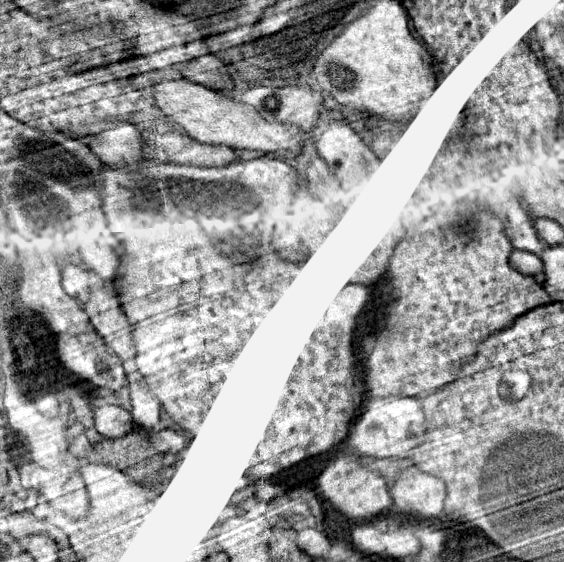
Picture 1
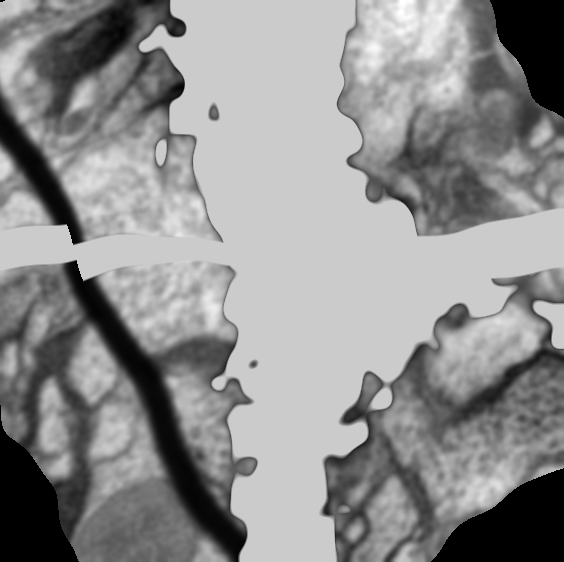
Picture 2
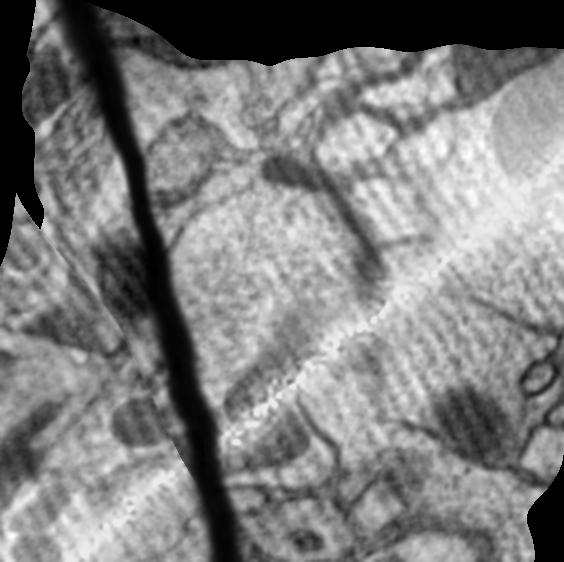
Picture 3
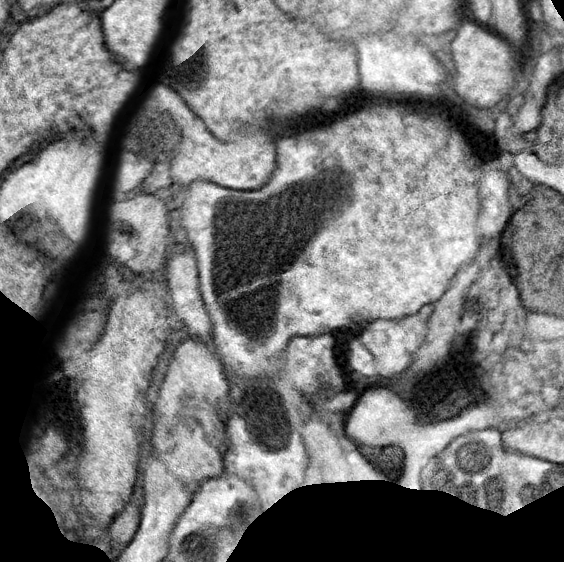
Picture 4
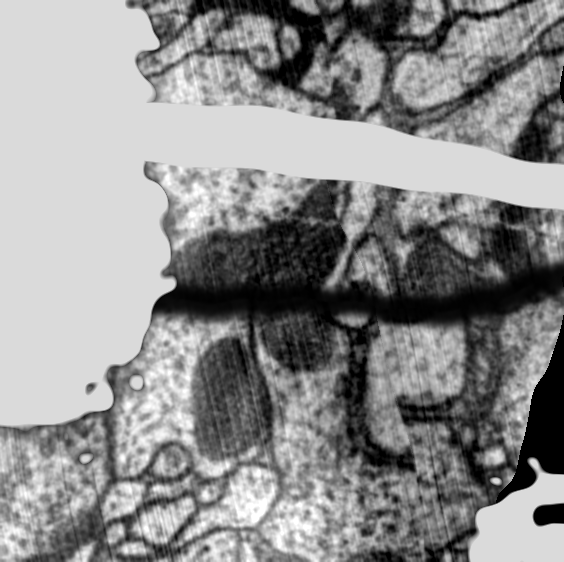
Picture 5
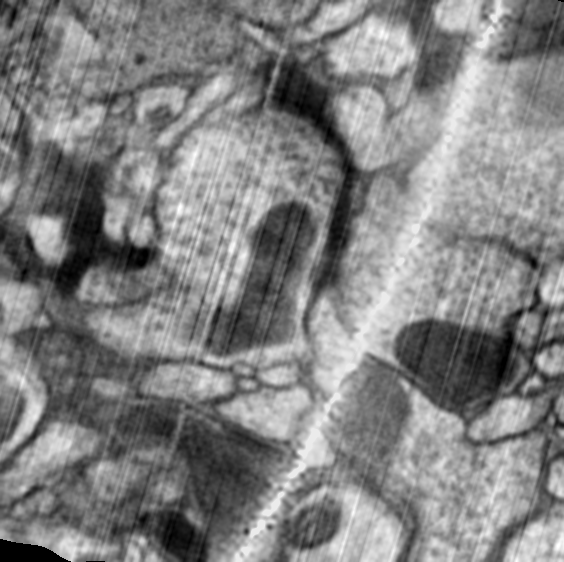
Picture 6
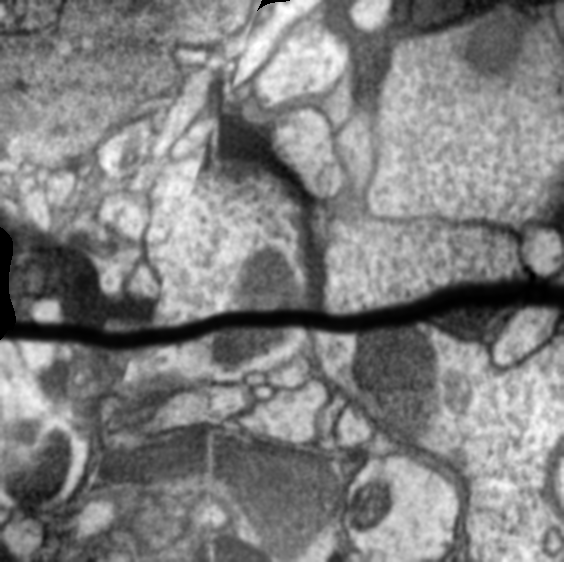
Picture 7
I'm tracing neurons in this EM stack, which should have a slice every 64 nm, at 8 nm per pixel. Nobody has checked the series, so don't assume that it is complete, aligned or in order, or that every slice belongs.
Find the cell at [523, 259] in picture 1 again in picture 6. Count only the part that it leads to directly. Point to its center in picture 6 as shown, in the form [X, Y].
[525, 328]

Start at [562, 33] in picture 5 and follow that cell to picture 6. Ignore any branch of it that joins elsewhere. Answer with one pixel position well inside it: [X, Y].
[44, 501]

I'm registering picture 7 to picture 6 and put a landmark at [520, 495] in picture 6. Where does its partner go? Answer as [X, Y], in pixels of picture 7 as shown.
[561, 410]

